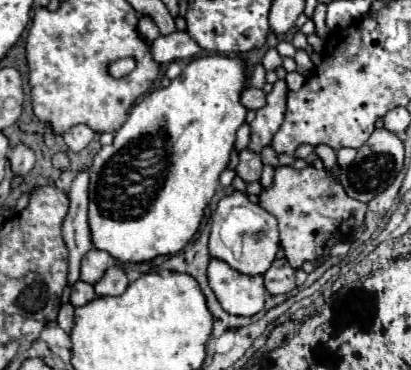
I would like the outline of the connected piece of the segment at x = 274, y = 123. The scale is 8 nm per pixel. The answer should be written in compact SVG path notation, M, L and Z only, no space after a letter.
M278 80L272 92L266 96L266 106L256 110L256 118L250 122L250 144L248 150L260 154L264 146L272 142L272 136L284 122L286 112L286 82Z

